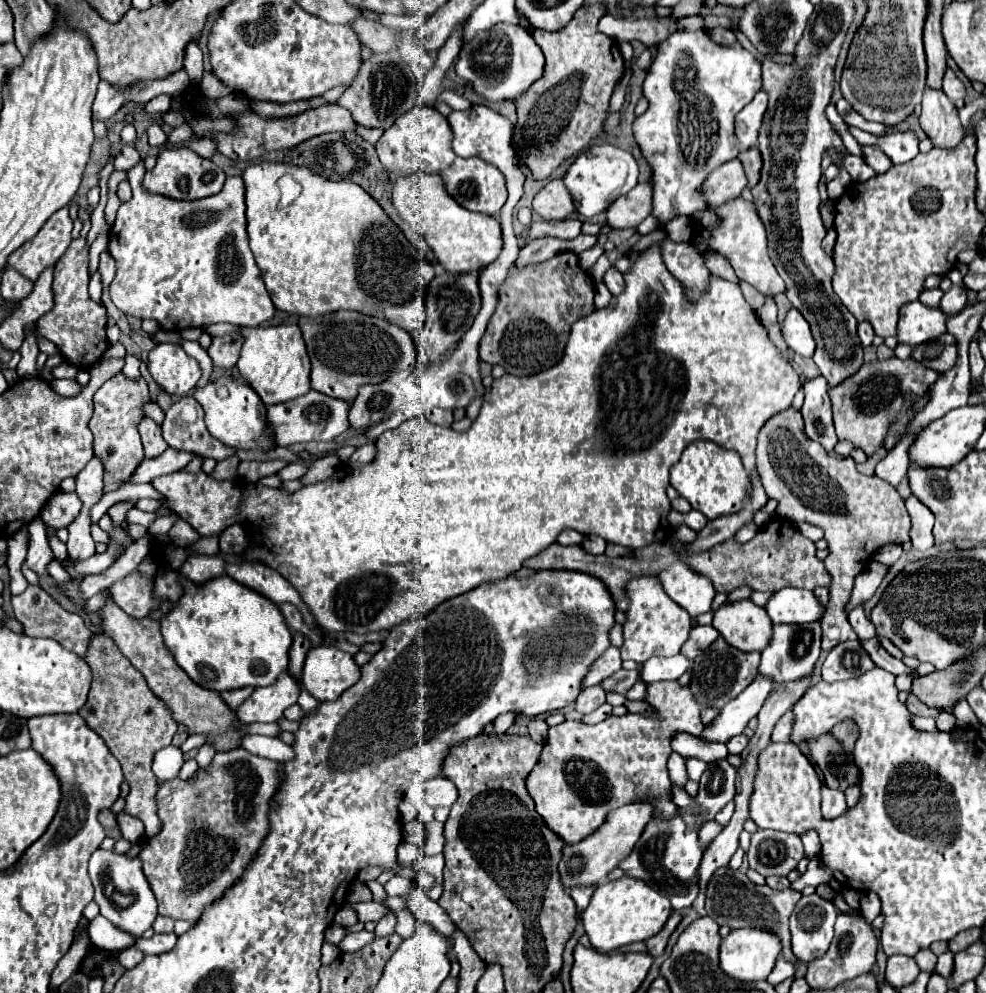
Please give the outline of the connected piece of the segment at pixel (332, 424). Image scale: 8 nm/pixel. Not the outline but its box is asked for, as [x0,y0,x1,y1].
[267,391,349,447]

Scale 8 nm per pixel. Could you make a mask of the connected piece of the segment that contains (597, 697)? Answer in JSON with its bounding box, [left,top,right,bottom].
[575,685,605,715]

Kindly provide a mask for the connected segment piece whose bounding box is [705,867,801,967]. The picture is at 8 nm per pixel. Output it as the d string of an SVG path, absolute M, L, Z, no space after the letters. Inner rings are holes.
M729 867L719 869L713 877L713 881L709 881L707 885L707 901L705 901L705 909L707 915L717 923L717 925L727 925L729 929L741 929L741 927L757 927L757 929L769 929L769 933L777 935L783 949L781 955L785 957L785 961L793 963L795 967L801 963L791 949L791 933L789 933L789 915L795 907L797 897L801 897L799 891L795 889L781 889L775 891L767 885L755 885L747 879L747 875L739 873L739 871L729 871Z

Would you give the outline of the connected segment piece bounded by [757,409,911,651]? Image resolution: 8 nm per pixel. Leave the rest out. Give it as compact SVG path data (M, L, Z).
M793 409L779 413L779 417L773 417L761 429L757 441L757 471L769 499L779 503L777 515L795 519L797 523L811 523L825 531L825 539L829 543L825 567L833 577L833 583L829 589L831 601L821 619L821 649L829 651L841 641L857 639L843 611L849 601L853 579L867 567L867 559L871 559L871 555L875 555L883 545L903 545L911 541L911 517L905 509L905 501L887 481L875 475L861 475L851 457L837 459L827 455L817 441L811 441L805 435L803 419Z

